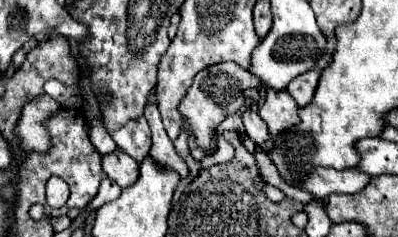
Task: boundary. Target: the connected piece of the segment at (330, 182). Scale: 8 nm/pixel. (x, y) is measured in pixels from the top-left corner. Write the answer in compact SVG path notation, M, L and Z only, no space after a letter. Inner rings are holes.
M319 167L315 171L315 175L307 177L305 185L301 185L301 187L311 191L313 195L325 199L331 193L359 193L361 189L367 187L369 181L371 181L371 177L365 175L363 171L359 171L357 167L343 169L343 171Z

